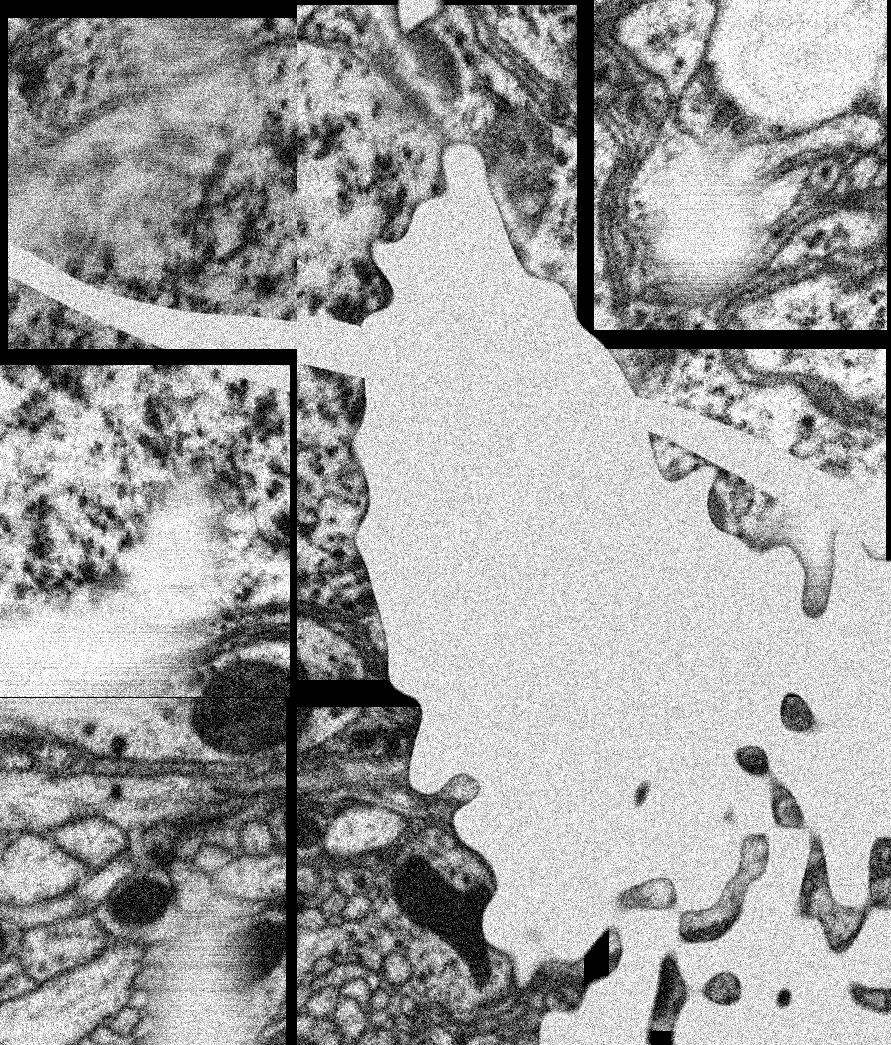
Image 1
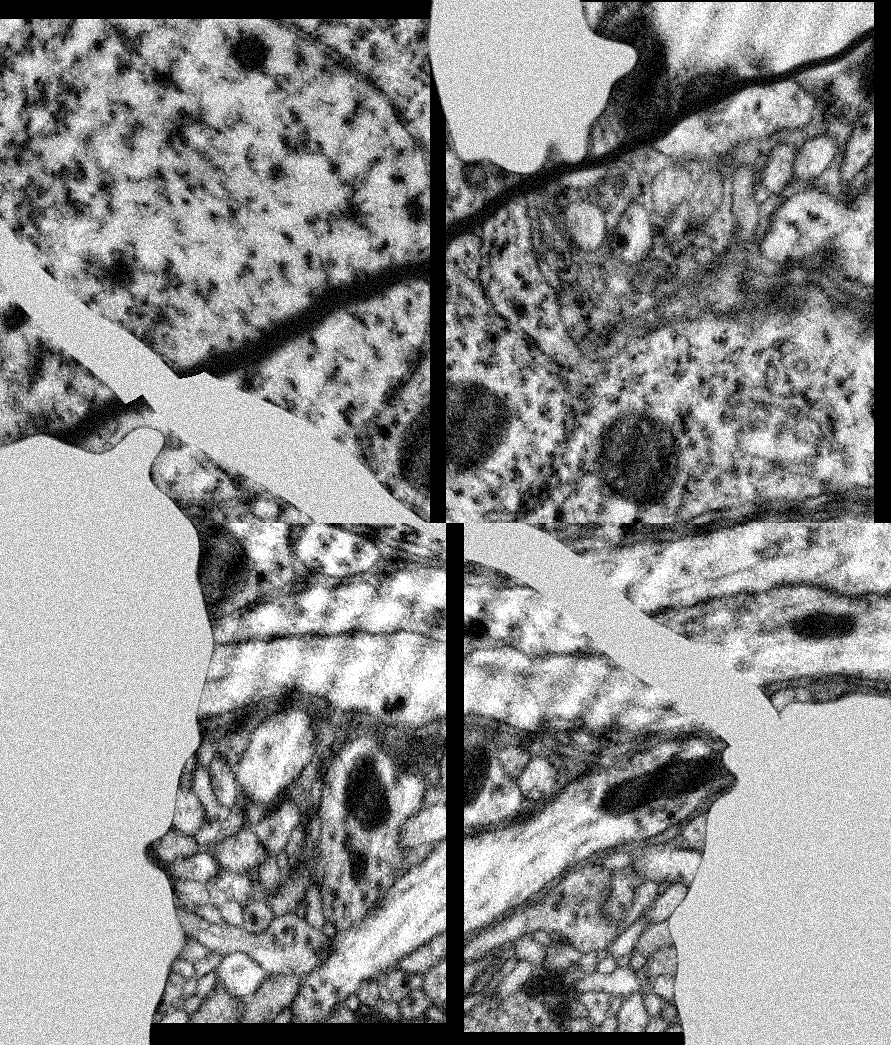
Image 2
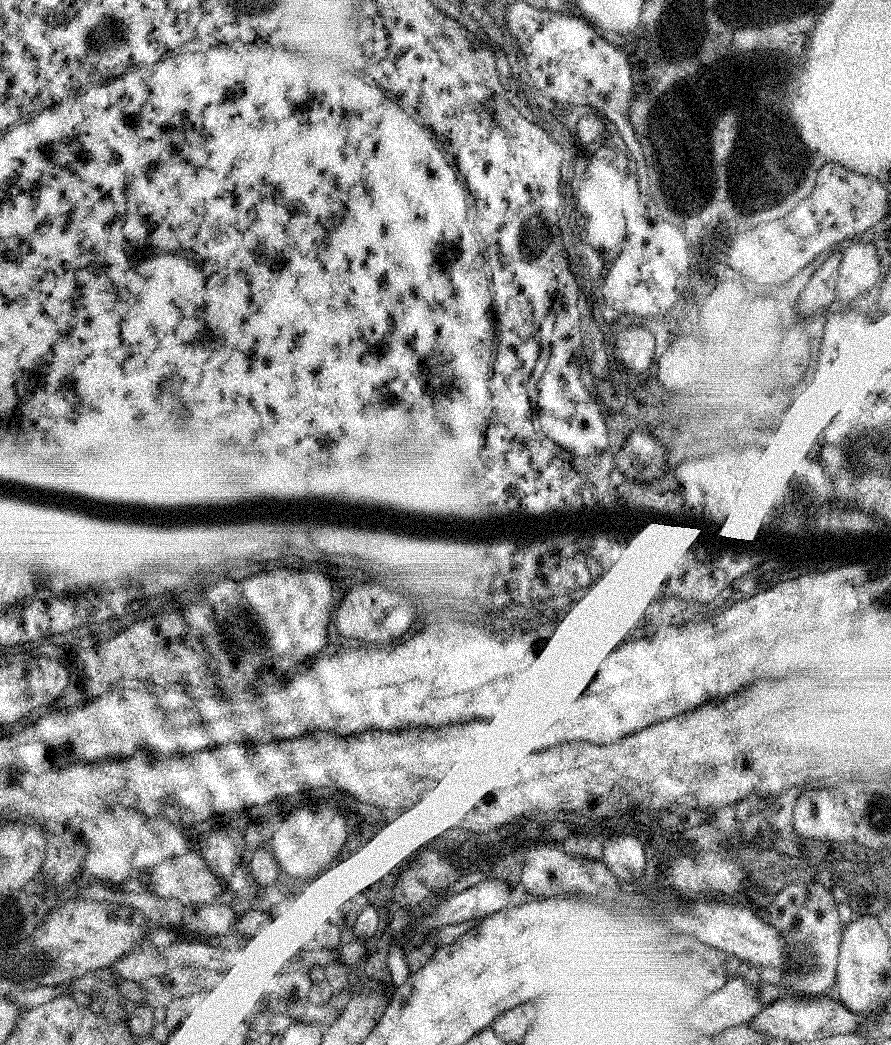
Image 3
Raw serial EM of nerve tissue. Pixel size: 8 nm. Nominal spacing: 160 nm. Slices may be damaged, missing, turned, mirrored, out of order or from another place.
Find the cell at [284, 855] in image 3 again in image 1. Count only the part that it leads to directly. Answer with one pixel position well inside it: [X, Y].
[365, 827]

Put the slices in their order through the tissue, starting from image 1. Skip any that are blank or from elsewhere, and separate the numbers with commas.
1, 2, 3

